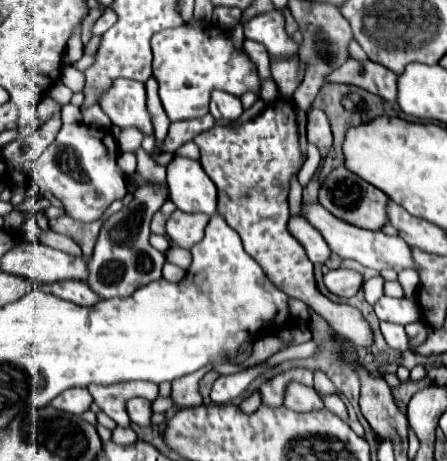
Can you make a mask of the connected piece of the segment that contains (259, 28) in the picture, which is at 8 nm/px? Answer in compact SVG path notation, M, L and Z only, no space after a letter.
M271 9L267 13L259 13L247 23L243 23L245 39L255 39L263 43L269 51L269 55L277 57L291 57L297 55L297 43L291 41L285 33L285 19L281 11Z

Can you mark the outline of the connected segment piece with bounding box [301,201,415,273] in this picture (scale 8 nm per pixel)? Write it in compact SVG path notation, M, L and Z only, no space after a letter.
M317 201L313 203L301 203L301 217L305 217L327 241L327 245L331 247L331 251L343 259L353 259L359 261L365 267L383 271L383 269L395 269L397 273L405 267L415 269L415 265L411 265L411 249L409 245L401 239L401 237L389 237L383 231L367 231L361 227L355 227L351 223L345 223L343 219L331 215L327 209L323 209Z

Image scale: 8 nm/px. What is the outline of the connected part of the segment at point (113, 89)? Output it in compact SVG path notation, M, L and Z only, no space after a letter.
M119 77L107 91L103 91L103 95L99 95L99 105L113 125L121 129L139 127L145 135L153 133L143 83Z

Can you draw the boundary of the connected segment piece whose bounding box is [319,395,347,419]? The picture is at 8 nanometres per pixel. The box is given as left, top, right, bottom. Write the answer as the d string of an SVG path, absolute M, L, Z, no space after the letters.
M319 395L319 397L323 401L323 405L325 405L325 409L337 413L341 419L347 419L347 409L345 409L345 405L343 405L339 395Z

